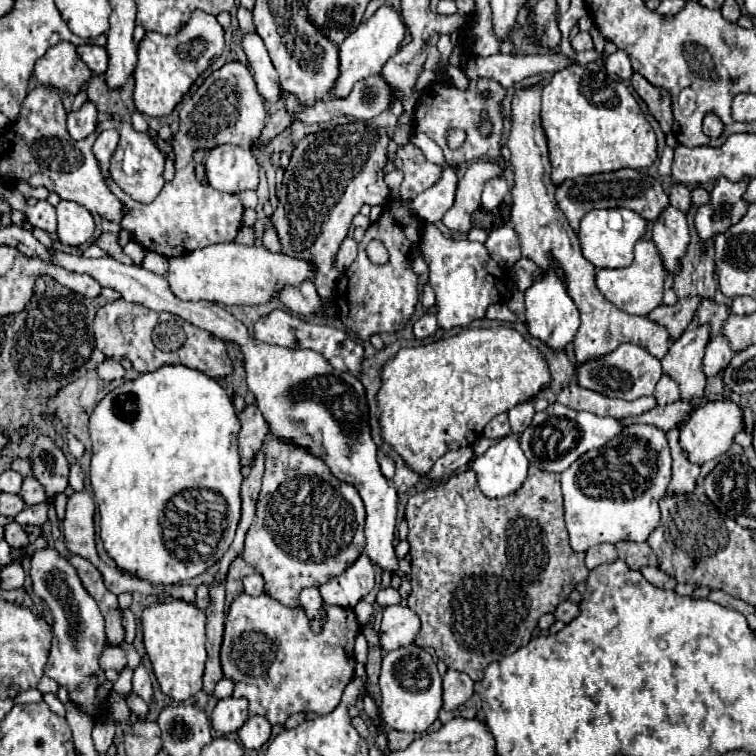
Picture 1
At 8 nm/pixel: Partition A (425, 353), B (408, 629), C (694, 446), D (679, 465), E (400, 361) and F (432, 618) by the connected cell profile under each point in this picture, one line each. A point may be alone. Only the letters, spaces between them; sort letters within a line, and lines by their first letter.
A E
B
C
D
F

